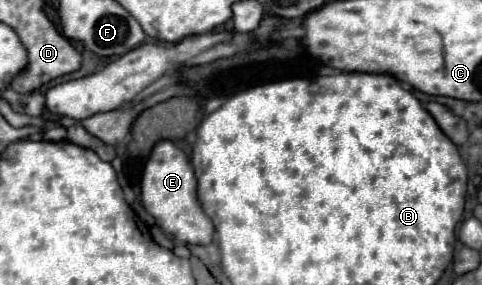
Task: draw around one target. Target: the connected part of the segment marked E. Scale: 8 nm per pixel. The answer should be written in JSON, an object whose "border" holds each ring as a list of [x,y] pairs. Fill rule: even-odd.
{"border":[[[160,141],[144,167],[142,205],[156,219],[158,227],[188,245],[208,245],[214,239],[214,225],[196,199],[196,177],[186,153],[172,141]]]}

